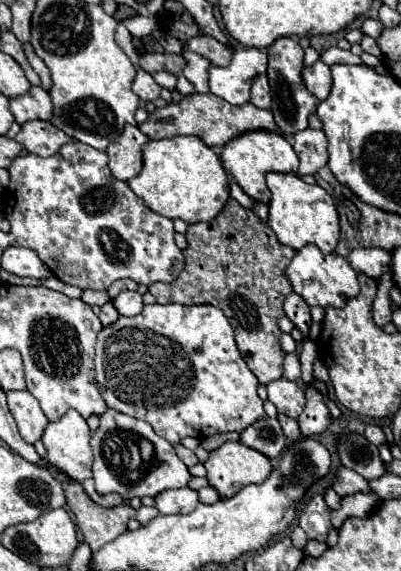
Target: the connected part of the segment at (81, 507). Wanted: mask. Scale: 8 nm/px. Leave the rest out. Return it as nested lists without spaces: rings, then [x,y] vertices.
[[[73,481],[65,491],[67,507],[73,511],[77,519],[77,527],[81,529],[85,541],[93,551],[101,549],[105,543],[113,541],[121,533],[127,531],[127,521],[135,517],[135,509],[129,505],[117,507],[99,507],[95,505],[83,491],[83,485]]]

